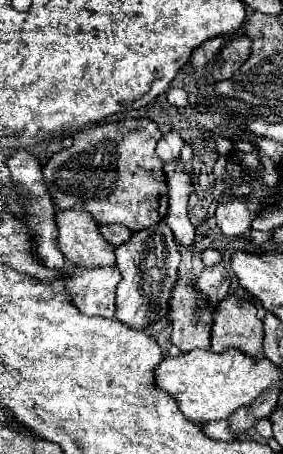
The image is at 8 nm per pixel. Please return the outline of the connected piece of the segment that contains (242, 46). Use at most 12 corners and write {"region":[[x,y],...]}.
{"region":[[233,39],[213,65],[215,81],[233,77],[251,55],[251,39]]}

